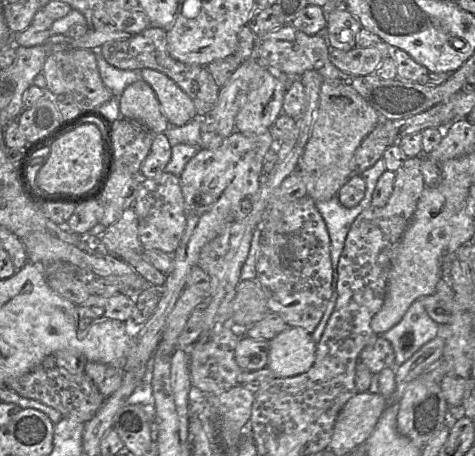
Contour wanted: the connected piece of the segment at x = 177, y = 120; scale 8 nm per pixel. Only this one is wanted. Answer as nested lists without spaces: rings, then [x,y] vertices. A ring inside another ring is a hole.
[[[144,68],[139,72],[153,88],[170,125],[182,126],[197,117],[194,102],[174,80],[154,69]]]

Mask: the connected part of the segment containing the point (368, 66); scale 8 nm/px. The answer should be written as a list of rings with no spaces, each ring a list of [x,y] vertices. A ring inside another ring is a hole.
[[[384,41],[366,48],[354,47],[349,51],[329,48],[329,60],[339,70],[357,76],[373,74],[382,61],[392,57],[397,48],[390,47]]]

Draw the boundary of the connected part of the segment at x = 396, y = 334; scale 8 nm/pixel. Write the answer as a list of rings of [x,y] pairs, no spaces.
[[[417,299],[400,322],[381,336],[392,344],[395,366],[399,367],[438,334],[439,325],[429,317],[421,299]]]

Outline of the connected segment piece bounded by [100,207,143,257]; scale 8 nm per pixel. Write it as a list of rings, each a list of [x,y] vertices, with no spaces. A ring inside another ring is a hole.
[[[133,207],[127,208],[117,222],[106,227],[100,240],[108,253],[115,257],[120,257],[124,251],[143,253]]]

